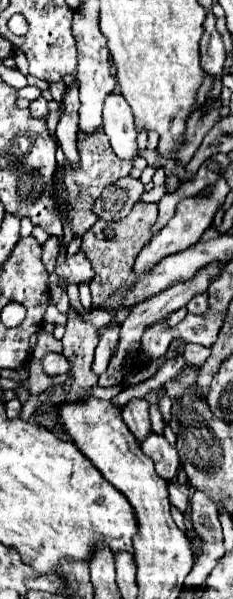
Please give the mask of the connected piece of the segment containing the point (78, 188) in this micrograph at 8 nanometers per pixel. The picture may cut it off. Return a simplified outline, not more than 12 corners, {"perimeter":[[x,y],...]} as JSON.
{"perimeter":[[80,132],[80,172],[56,174],[68,190],[64,244],[96,222],[92,204],[132,162],[114,154],[106,134]]}

